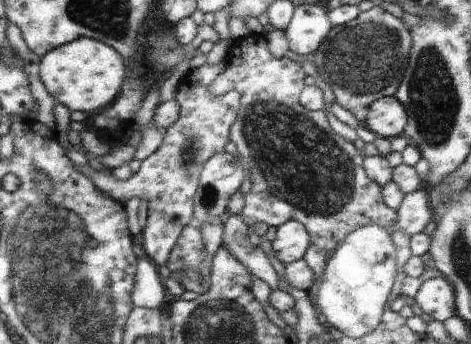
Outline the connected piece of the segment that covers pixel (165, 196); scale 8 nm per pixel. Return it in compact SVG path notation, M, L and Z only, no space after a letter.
M220 64L203 65L189 69L183 77L175 96L180 106L179 118L175 124L166 128L161 146L141 162L139 171L127 180L115 178L112 168L101 170L91 168L89 164L78 166L107 196L125 202L129 200L145 200L147 202L148 217L142 230L142 247L147 258L157 267L165 266L169 262L169 255L185 226L193 223L194 202L193 195L199 188L199 175L205 162L215 154L225 152L225 146L230 140L230 128L239 110L241 95L230 90L222 95L208 92L209 85L221 74L225 68Z

